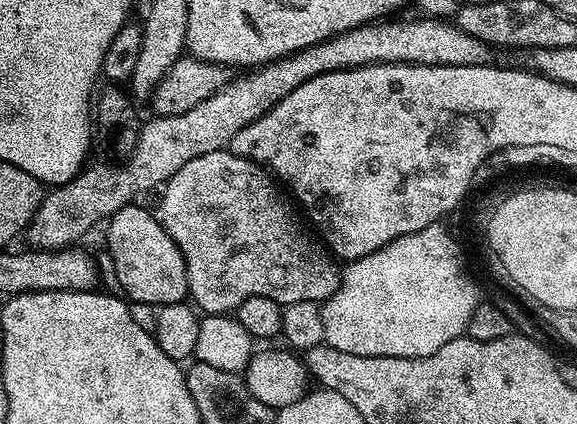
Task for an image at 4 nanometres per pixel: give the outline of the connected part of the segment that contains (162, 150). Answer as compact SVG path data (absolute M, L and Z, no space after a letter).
M418 17L409 23L391 23L395 21L376 21L365 23L361 27L354 27L340 35L334 35L332 39L321 41L317 45L307 47L305 50L294 51L292 55L287 55L283 59L274 59L272 63L264 63L262 67L248 70L244 79L232 78L230 83L226 83L220 91L213 93L213 97L205 97L201 105L189 109L189 113L181 113L173 117L151 117L151 120L144 122L139 128L139 140L133 149L133 153L128 159L118 163L95 163L79 172L74 179L68 183L60 183L54 189L48 190L43 196L37 213L31 219L31 223L26 229L25 239L28 239L30 246L36 251L59 251L62 247L76 246L79 238L86 233L90 227L95 227L99 222L102 224L117 209L126 207L128 203L136 202L146 191L162 188L181 169L181 165L186 165L188 161L193 161L193 157L205 157L205 153L222 151L230 144L231 139L245 125L257 121L277 101L284 99L297 85L317 77L321 73L333 73L334 71L347 71L350 67L366 67L368 63L420 63L430 67L440 67L441 65L477 65L486 67L492 62L492 48L486 43L477 41L477 37L469 37L454 22L442 21L432 17Z

